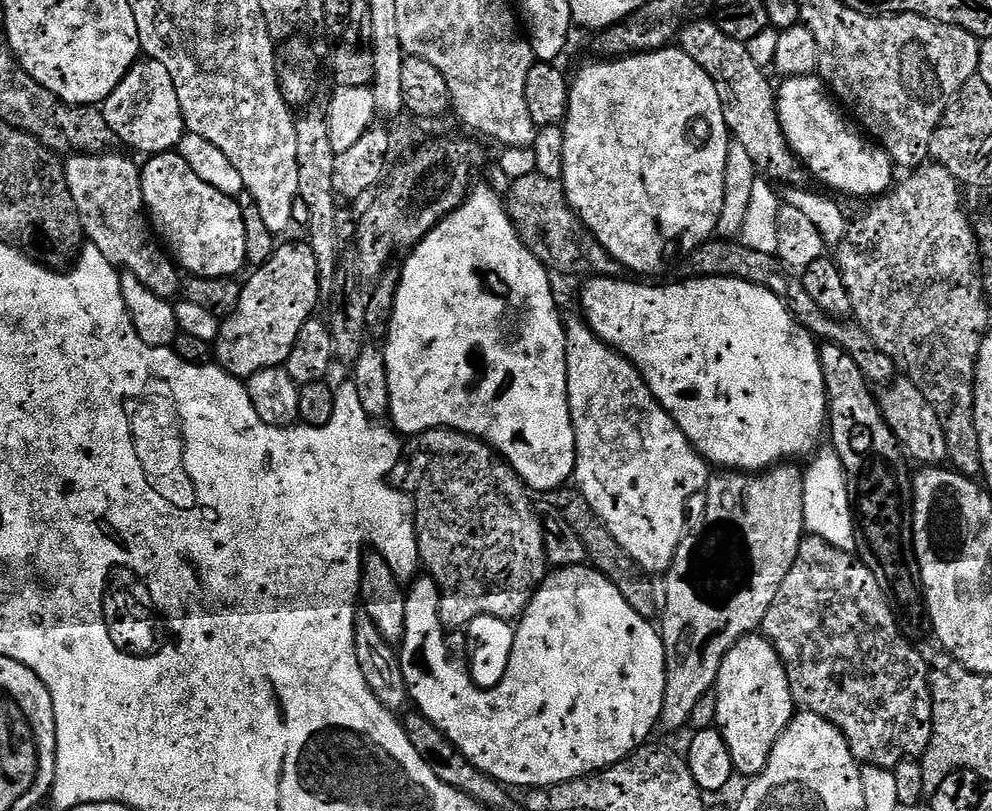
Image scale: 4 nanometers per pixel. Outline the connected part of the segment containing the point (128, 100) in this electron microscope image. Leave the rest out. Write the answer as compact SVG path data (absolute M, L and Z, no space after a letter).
M133 70L127 72L122 78L122 82L115 88L108 99L102 105L106 122L115 132L115 135L132 148L137 148L140 152L155 154L157 152L170 152L179 145L180 139L185 136L184 115L178 102L178 94L174 90L174 84L170 74L166 70L160 72L139 72Z

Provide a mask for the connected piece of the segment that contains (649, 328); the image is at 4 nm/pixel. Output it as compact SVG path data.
M608 278L603 282L592 282L584 292L584 304L588 307L586 316L593 334L604 344L627 358L640 372L641 378L651 390L653 398L672 416L680 427L688 443L696 449L709 465L721 464L721 469L741 468L752 472L755 468L767 469L779 465L789 458L804 456L820 440L820 431L825 431L830 420L828 411L828 391L822 378L822 366L817 341L812 341L813 333L798 322L789 305L781 297L775 296L769 288L763 288L738 278L684 278L681 284L668 284L665 288L655 288L652 284L623 284L623 279Z

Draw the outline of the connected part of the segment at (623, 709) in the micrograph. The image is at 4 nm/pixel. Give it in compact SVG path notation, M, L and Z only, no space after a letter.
M587 563L575 564L569 568L556 568L555 570L549 571L544 579L541 580L535 591L531 593L531 600L527 604L527 607L525 607L523 615L519 617L518 623L520 623L520 625L518 623L515 625L513 649L510 650L509 664L506 666L505 676L502 677L500 682L487 690L476 687L475 684L464 684L464 680L460 680L460 676L452 676L452 668L448 668L448 660L444 660L444 644L440 644L440 631L445 627L440 622L440 614L437 605L435 603L426 605L424 602L417 602L415 609L416 612L405 612L405 632L403 638L408 642L408 652L405 652L402 648L400 648L398 652L398 671L400 675L404 677L406 692L410 697L411 703L412 700L416 703L417 710L420 711L454 747L456 747L453 749L455 749L459 755L464 756L478 771L484 772L485 775L493 778L493 780L499 781L500 784L507 786L509 789L515 790L514 788L520 788L519 790L531 790L533 788L552 788L556 784L571 784L573 780L591 776L594 772L603 772L604 769L611 768L613 764L626 759L649 739L647 736L650 735L652 731L657 731L660 711L662 710L662 698L666 690L666 640L663 640L663 638L656 633L656 628L652 625L653 621L649 619L649 617L639 616L630 606L630 602L626 602L626 598L622 598L622 594L618 594L618 586L614 586L598 569L589 566Z

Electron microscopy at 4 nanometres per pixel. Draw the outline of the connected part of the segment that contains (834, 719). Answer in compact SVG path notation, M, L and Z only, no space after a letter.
M804 538L802 540L797 560L790 572L786 574L785 581L782 582L781 589L778 590L778 596L774 598L762 625L764 639L775 648L780 655L780 661L784 664L793 701L799 707L801 704L804 707L801 709L807 710L811 715L821 716L822 719L828 720L834 727L839 728L845 738L848 739L848 745L851 746L852 753L856 755L857 761L868 766L889 770L895 769L895 764L903 756L919 757L927 748L932 737L932 692L928 689L929 665L904 641L904 636L900 633L899 627L901 628L901 625L898 623L896 613L893 612L888 599L882 594L874 574L870 574L868 567L855 555L835 548L834 545L827 544L824 540L817 538Z

